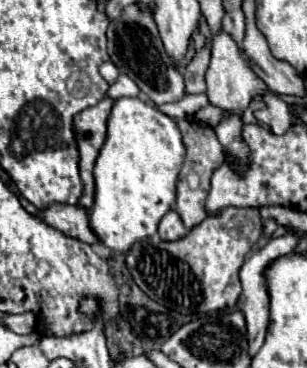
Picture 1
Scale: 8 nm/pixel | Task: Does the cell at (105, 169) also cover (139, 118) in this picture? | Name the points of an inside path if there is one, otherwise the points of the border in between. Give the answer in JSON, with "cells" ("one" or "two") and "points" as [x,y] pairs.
{"cells":"one","points":[[135,132]]}

